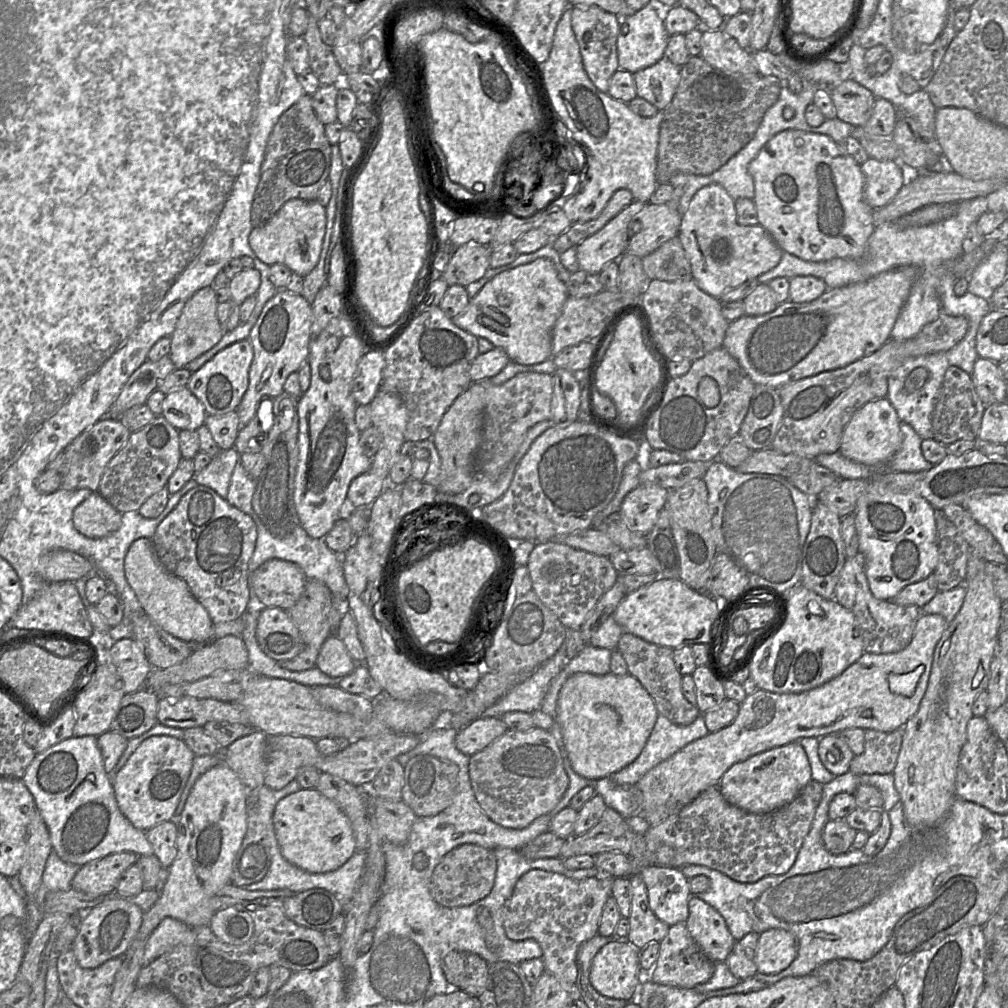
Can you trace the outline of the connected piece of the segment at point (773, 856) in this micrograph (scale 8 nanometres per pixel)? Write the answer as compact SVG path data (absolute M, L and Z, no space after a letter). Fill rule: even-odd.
M811 780L790 804L771 813L759 815L747 813L731 805L721 795L718 787L710 787L664 822L650 826L644 834L644 855L630 859L636 863L636 872L649 866L681 869L687 865L699 865L720 871L740 883L754 883L765 876L785 874L793 866L809 832L822 798L823 786L824 784Z

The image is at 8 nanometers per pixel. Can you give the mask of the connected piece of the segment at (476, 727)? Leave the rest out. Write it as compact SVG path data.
M478 718L458 731L455 746L463 754L472 756L507 731L501 718Z

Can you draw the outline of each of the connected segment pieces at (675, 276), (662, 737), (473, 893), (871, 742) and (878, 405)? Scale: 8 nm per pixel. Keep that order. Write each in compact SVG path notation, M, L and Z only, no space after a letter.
M678 235L643 257L642 265L650 280L674 282L693 278L689 257Z
M703 713L687 726L680 726L661 714L638 757L611 776L620 786L633 786L652 768L670 758L686 745L710 733L706 728Z
M463 844L448 852L433 870L430 891L434 900L445 907L473 904L486 897L494 884L497 860L494 849Z
M904 727L893 732L873 729L865 730L865 748L862 754L854 755L850 763L850 772L855 774L890 774L894 771L901 750Z
M882 398L866 403L852 416L842 433L839 452L850 460L877 467L899 450L902 440L897 412L887 398Z

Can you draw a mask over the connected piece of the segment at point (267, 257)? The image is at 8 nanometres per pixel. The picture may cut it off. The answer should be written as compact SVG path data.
M290 199L263 226L252 227L248 243L255 256L271 266L283 264L303 278L317 265L326 230L326 207L315 201Z

